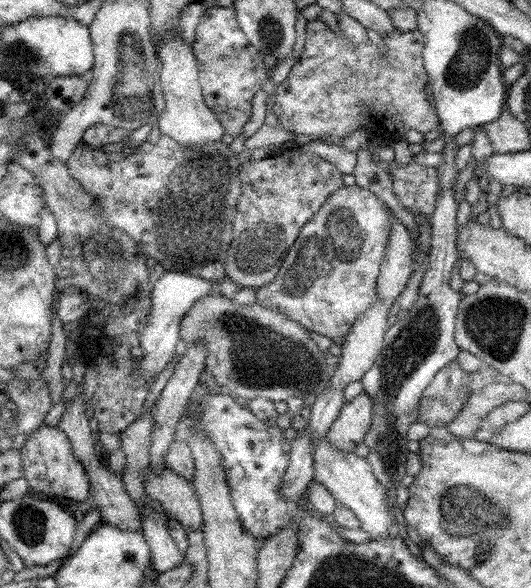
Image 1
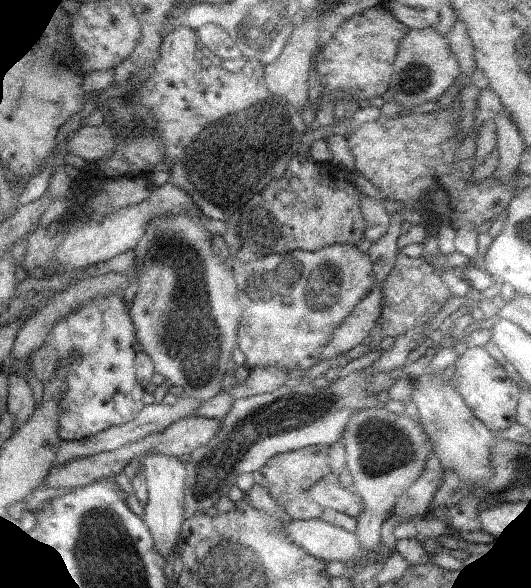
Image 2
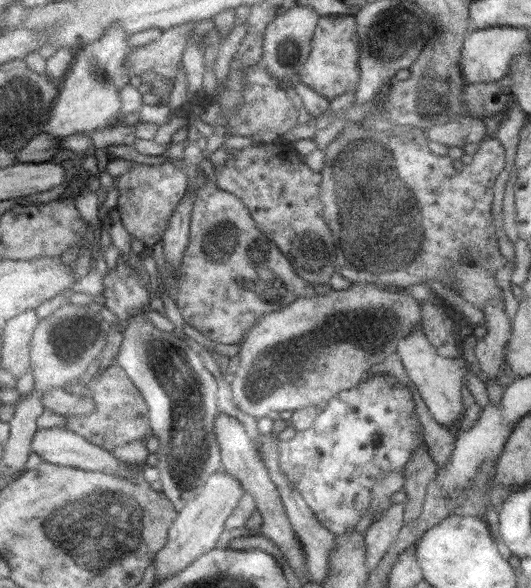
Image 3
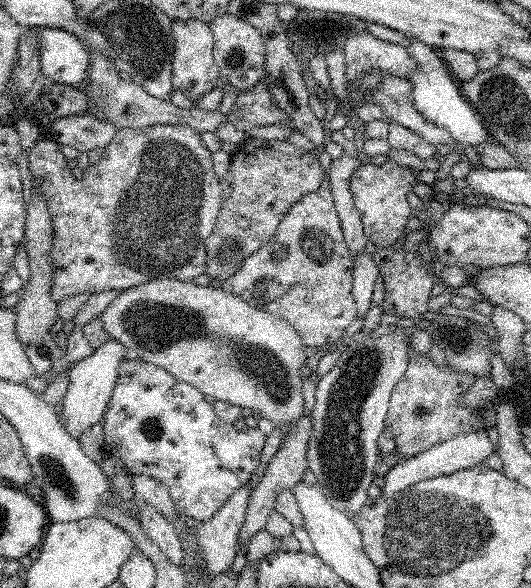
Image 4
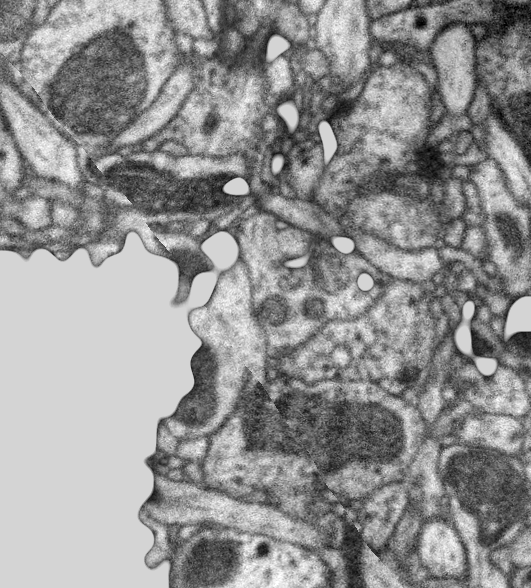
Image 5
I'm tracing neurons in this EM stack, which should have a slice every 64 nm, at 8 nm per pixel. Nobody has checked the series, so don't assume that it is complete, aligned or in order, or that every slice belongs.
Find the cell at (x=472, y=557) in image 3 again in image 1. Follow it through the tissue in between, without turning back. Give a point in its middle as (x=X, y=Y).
(x=108, y=568)

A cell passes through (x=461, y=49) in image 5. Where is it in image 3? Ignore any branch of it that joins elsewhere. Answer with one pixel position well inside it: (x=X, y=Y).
(x=21, y=180)

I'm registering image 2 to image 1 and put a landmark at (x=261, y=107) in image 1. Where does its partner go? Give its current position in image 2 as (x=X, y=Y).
(x=348, y=119)

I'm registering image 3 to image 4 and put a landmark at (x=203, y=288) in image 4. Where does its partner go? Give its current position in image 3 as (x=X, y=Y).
(x=331, y=289)

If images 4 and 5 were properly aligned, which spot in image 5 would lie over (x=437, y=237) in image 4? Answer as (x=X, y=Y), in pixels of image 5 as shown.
(x=372, y=154)

